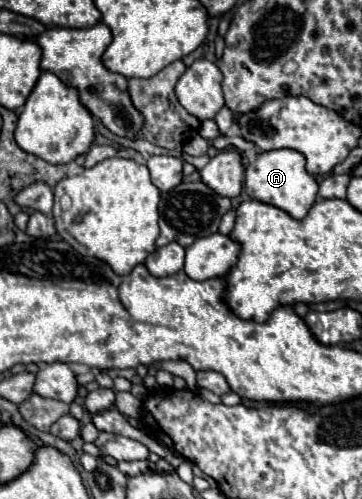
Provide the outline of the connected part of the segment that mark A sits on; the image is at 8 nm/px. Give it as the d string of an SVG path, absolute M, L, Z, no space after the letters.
M272 149L258 153L256 161L246 167L244 189L252 199L276 205L294 219L304 219L318 197L318 183L306 171L306 157L294 149Z

